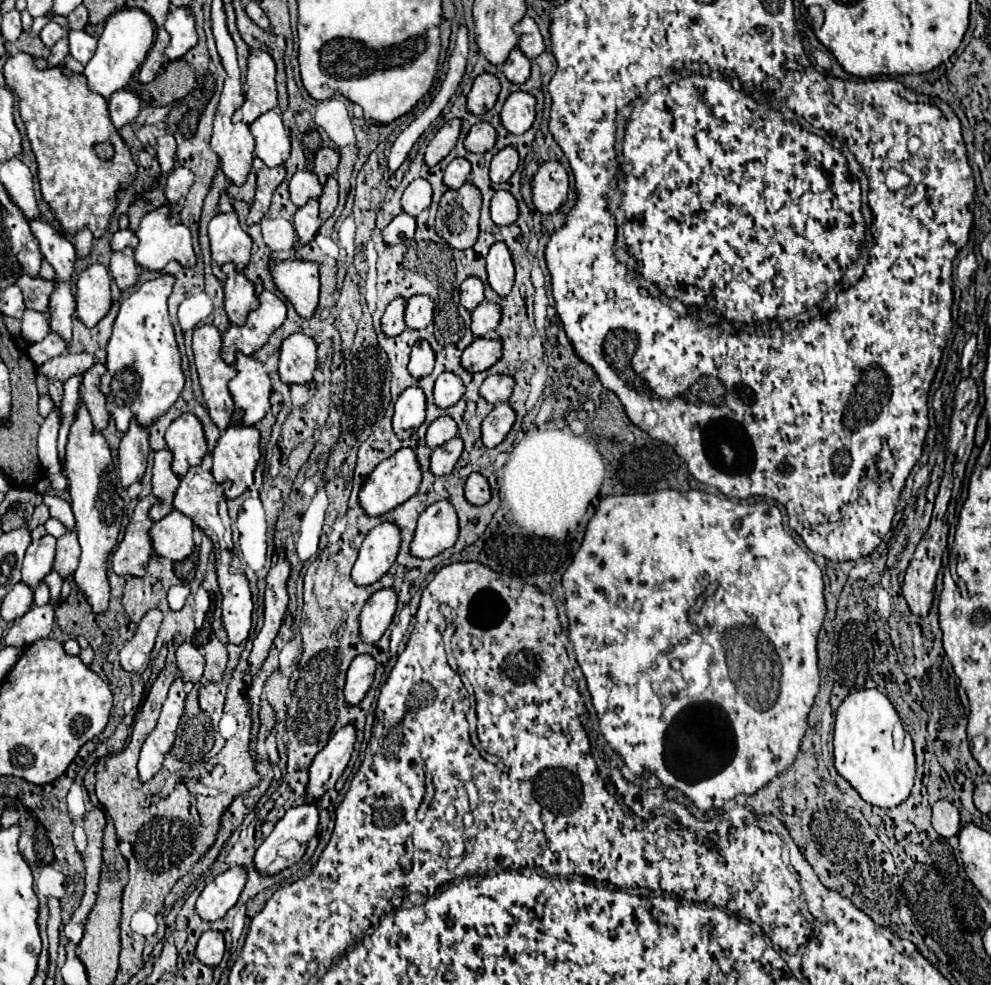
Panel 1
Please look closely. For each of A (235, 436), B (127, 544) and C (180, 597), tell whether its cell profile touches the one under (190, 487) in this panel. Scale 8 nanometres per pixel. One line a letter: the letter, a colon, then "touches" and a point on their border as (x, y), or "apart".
A: touches (214, 479)
B: apart
C: apart

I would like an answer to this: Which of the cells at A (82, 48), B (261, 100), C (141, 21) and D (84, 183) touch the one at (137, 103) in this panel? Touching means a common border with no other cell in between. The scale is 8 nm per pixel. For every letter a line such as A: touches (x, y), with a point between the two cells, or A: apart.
A: apart
B: apart
C: touches (116, 91)
D: touches (110, 117)

